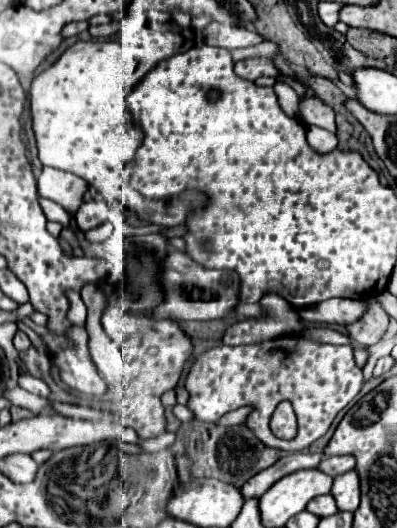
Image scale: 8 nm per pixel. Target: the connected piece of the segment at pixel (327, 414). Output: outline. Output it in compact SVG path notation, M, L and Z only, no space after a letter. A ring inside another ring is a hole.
M286 336L282 340L236 348L222 344L196 356L184 380L184 388L190 394L188 408L198 420L218 422L222 414L252 404L250 426L256 436L266 446L298 452L328 432L336 414L360 392L362 382L362 370L350 346L316 344L300 336ZM282 400L292 402L298 418L298 434L292 440L276 438L270 430L270 418Z

